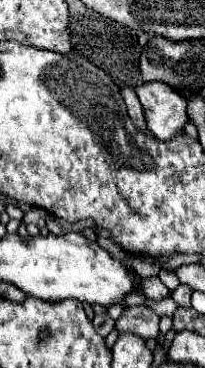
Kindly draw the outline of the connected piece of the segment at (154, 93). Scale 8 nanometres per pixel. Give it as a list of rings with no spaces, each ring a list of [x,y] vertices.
[[[151,81],[137,87],[137,97],[143,105],[147,129],[161,141],[169,141],[183,131],[187,117],[187,101],[163,81]]]

